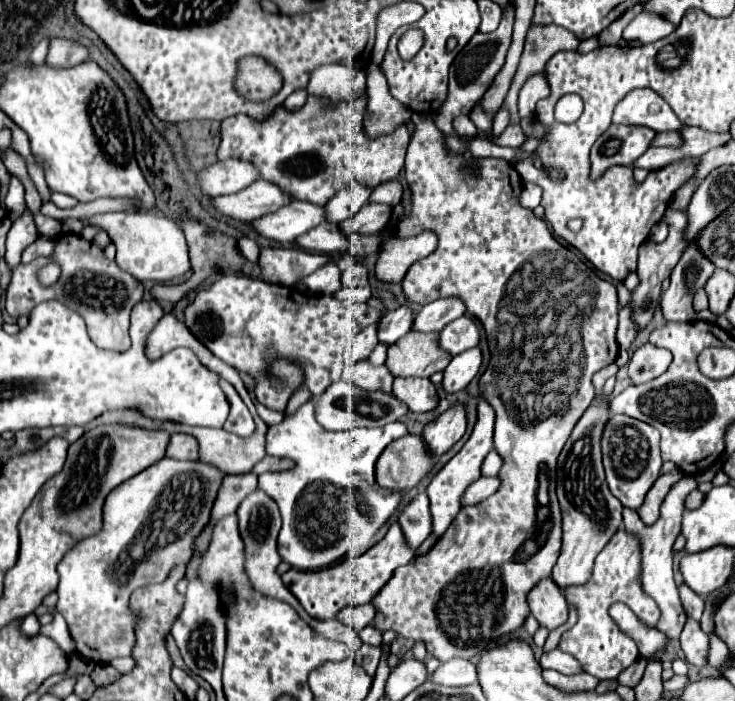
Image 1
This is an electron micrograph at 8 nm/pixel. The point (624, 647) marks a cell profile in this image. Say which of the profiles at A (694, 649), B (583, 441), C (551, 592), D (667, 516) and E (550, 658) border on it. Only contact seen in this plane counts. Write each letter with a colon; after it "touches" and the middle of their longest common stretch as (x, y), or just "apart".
A: apart
B: touches (593, 561)
C: touches (565, 597)
D: touches (641, 573)
E: touches (573, 656)

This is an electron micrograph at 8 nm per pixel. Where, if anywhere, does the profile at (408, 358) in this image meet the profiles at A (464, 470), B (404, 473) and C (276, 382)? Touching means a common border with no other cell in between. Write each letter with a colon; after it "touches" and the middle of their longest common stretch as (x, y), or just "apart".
A: apart
B: apart
C: apart

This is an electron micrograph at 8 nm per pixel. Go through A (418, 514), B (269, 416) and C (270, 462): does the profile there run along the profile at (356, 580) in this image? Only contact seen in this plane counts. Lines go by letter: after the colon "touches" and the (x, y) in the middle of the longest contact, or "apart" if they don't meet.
A: touches (404, 536)
B: apart
C: apart

